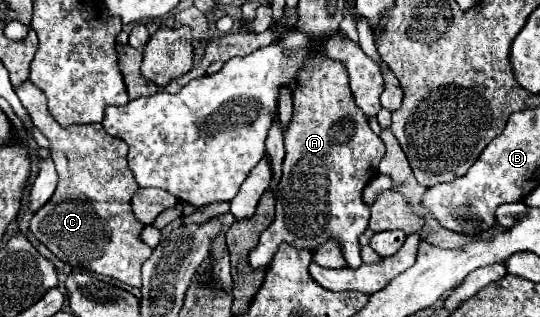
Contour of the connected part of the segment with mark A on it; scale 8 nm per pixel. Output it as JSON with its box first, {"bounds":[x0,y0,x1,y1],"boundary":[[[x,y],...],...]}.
{"bounds":[250,53,384,269],"boundary":[[[318,53],[306,59],[306,69],[298,75],[298,87],[294,91],[294,117],[284,133],[284,145],[286,157],[282,179],[276,191],[276,217],[260,235],[258,247],[250,253],[250,265],[254,269],[268,267],[280,243],[316,249],[324,241],[336,239],[342,245],[348,267],[356,269],[362,263],[358,237],[364,233],[370,219],[370,209],[362,203],[362,189],[368,185],[368,181],[372,181],[372,177],[378,175],[378,165],[384,157],[384,143],[378,135],[374,135],[364,113],[356,107],[348,87],[348,73],[340,61],[324,59]]]}

